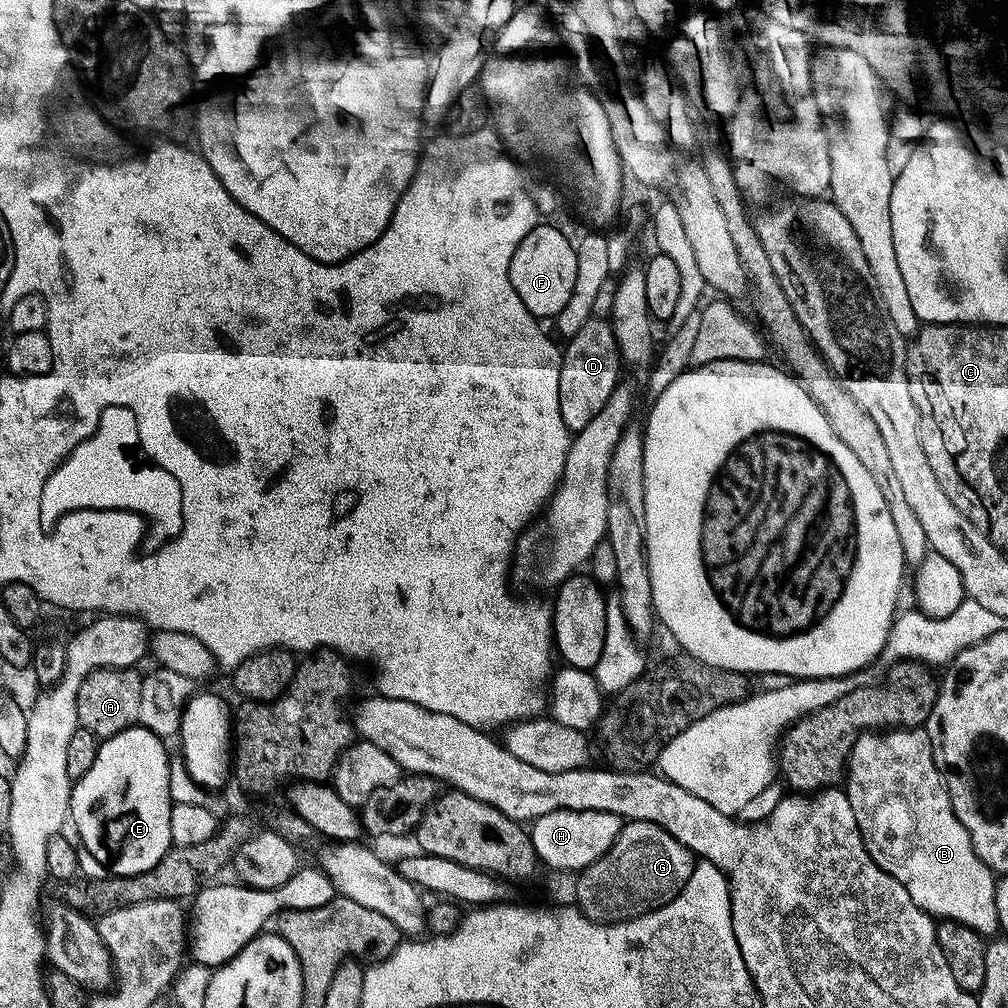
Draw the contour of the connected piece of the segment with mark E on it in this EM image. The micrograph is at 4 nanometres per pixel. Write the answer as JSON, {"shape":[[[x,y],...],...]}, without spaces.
{"shape":[[[127,728],[118,734],[114,734],[110,739],[101,743],[98,750],[98,758],[94,758],[94,766],[90,766],[90,770],[86,770],[86,774],[82,774],[80,780],[75,781],[72,785],[72,803],[70,805],[70,824],[76,827],[76,832],[80,835],[80,840],[84,843],[84,848],[97,860],[100,864],[105,864],[107,871],[114,876],[133,876],[134,874],[142,874],[146,870],[150,870],[154,866],[158,866],[158,862],[168,849],[173,847],[171,838],[171,810],[174,805],[172,798],[172,768],[168,765],[168,752],[164,749],[165,741],[152,733],[148,728]]]}

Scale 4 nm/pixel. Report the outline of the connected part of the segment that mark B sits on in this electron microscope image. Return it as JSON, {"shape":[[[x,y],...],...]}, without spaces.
{"shape":[[[918,727],[861,733],[848,756],[847,774],[846,791],[850,806],[854,806],[854,818],[858,818],[858,830],[872,861],[886,870],[886,874],[902,882],[906,894],[910,894],[910,898],[914,898],[917,906],[929,916],[965,924],[985,938],[995,937],[1000,926],[996,905],[997,877],[984,865],[982,858],[978,858],[970,834],[966,834],[966,826],[958,822],[950,806],[927,731]]]}

